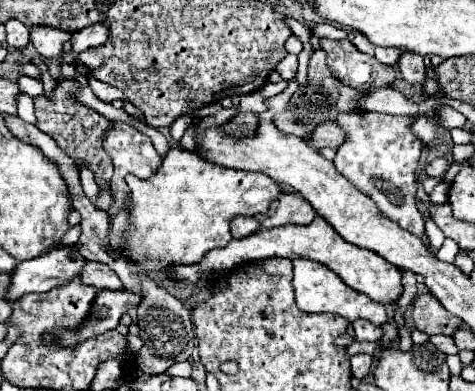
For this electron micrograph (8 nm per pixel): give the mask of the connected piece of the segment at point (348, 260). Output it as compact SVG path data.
M319 215L309 225L281 225L281 227L273 227L273 229L259 229L251 237L231 239L231 243L227 247L211 249L195 265L173 265L169 269L169 277L173 281L185 281L185 283L195 285L209 271L225 271L225 269L243 265L247 261L259 261L259 259L267 259L267 257L287 257L287 259L303 257L303 259L319 261L319 263L327 265L333 273L337 273L351 289L361 291L383 305L393 305L401 297L401 291L403 291L401 289L401 271L395 265L387 263L383 257L379 257L373 251L367 251L367 249L361 249L357 245L343 241L343 237L339 237L339 233L335 233L331 223L327 223Z

